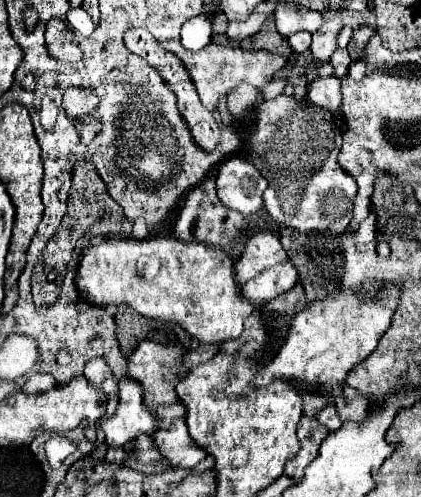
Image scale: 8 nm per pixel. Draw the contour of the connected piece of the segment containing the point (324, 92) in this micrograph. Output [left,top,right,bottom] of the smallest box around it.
[308,74,342,114]

